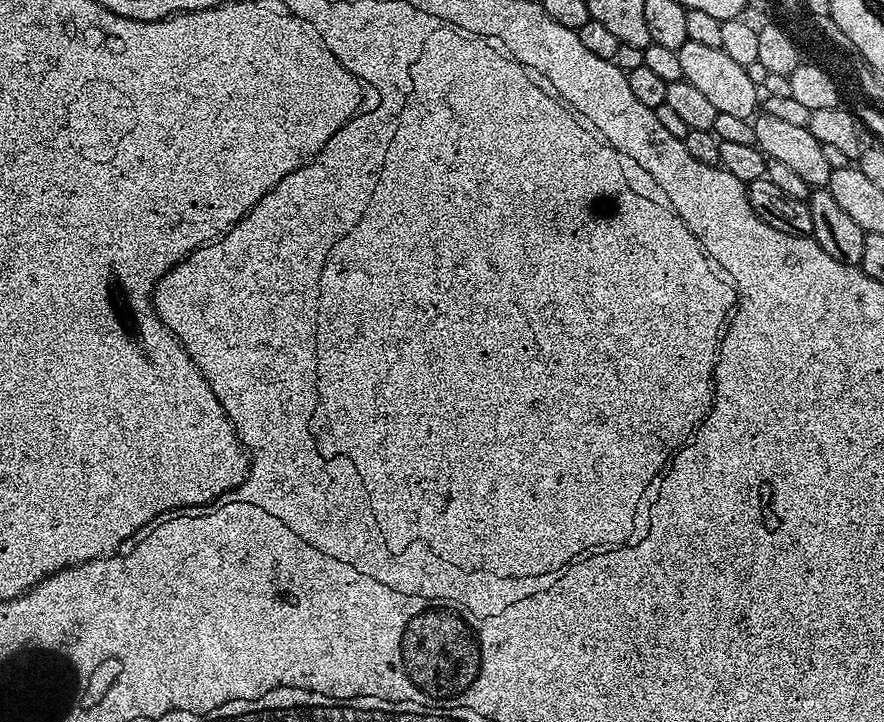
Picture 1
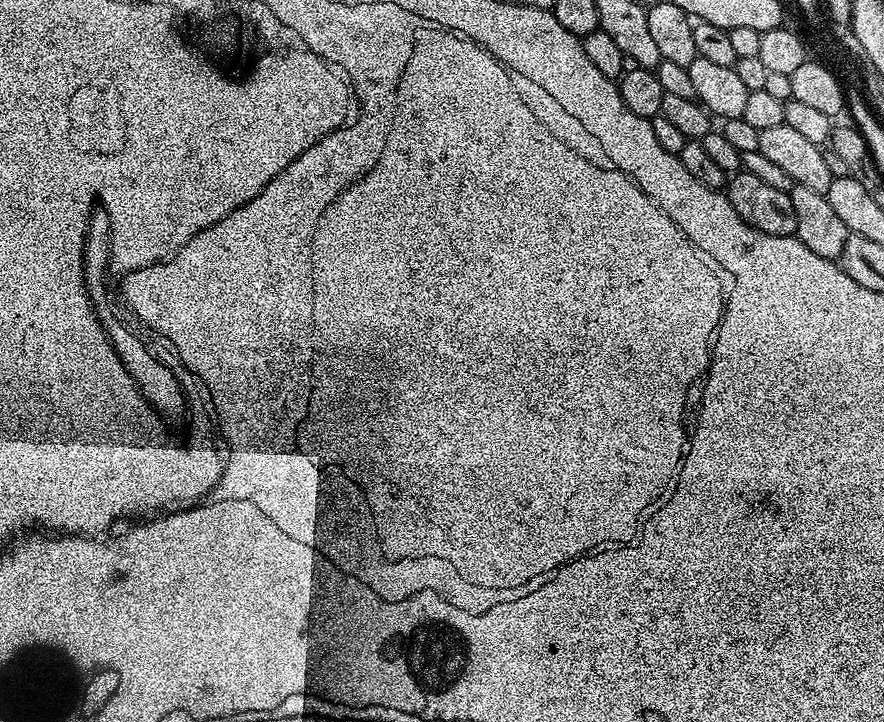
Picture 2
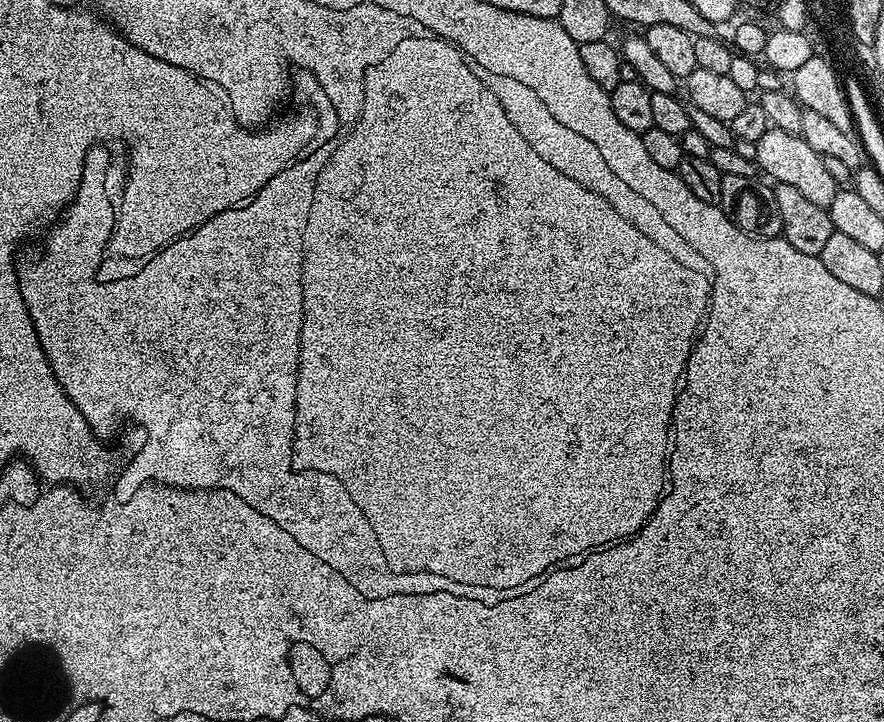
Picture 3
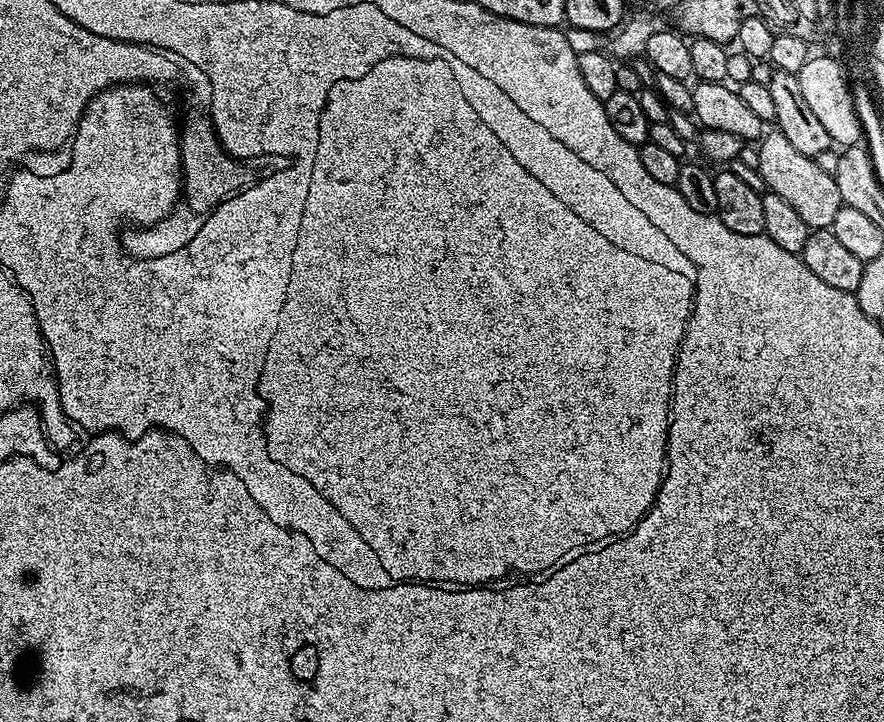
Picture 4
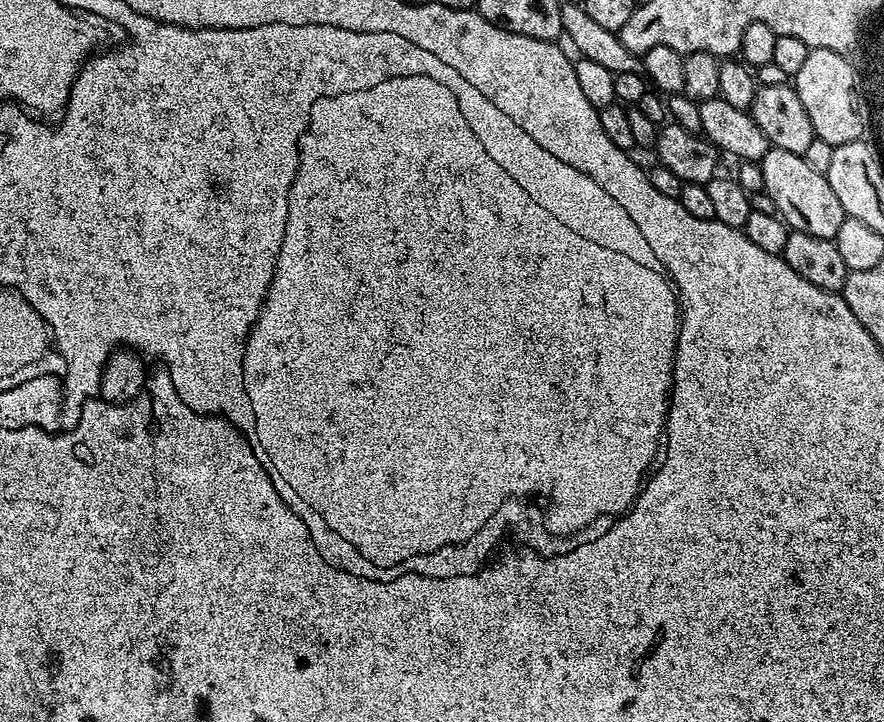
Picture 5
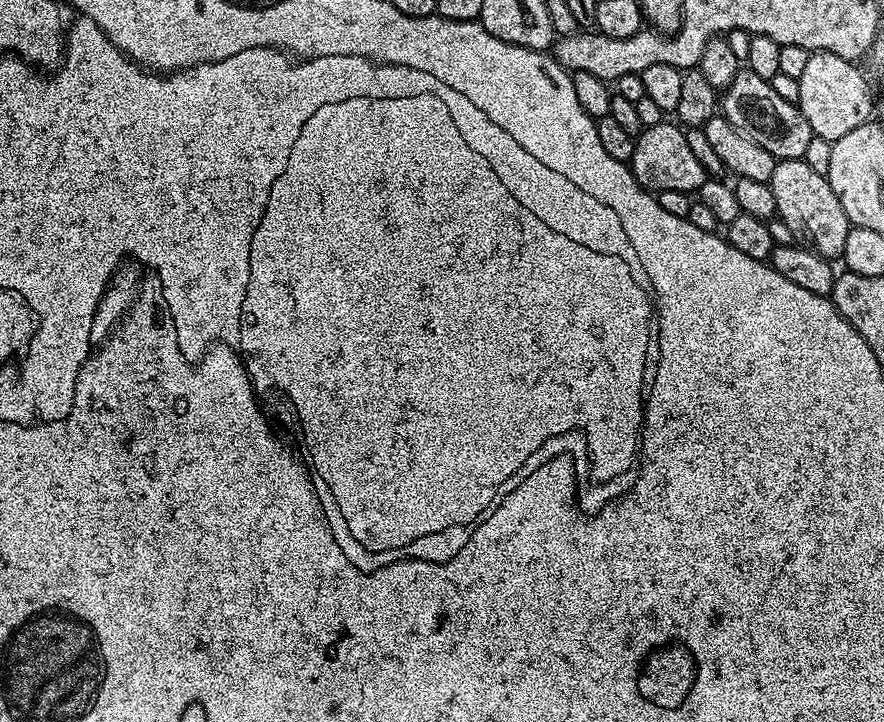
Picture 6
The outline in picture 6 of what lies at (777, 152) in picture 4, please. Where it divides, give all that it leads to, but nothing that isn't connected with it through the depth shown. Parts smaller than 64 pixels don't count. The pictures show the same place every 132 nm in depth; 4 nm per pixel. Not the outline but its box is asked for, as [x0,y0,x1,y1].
[770,159,850,262]

